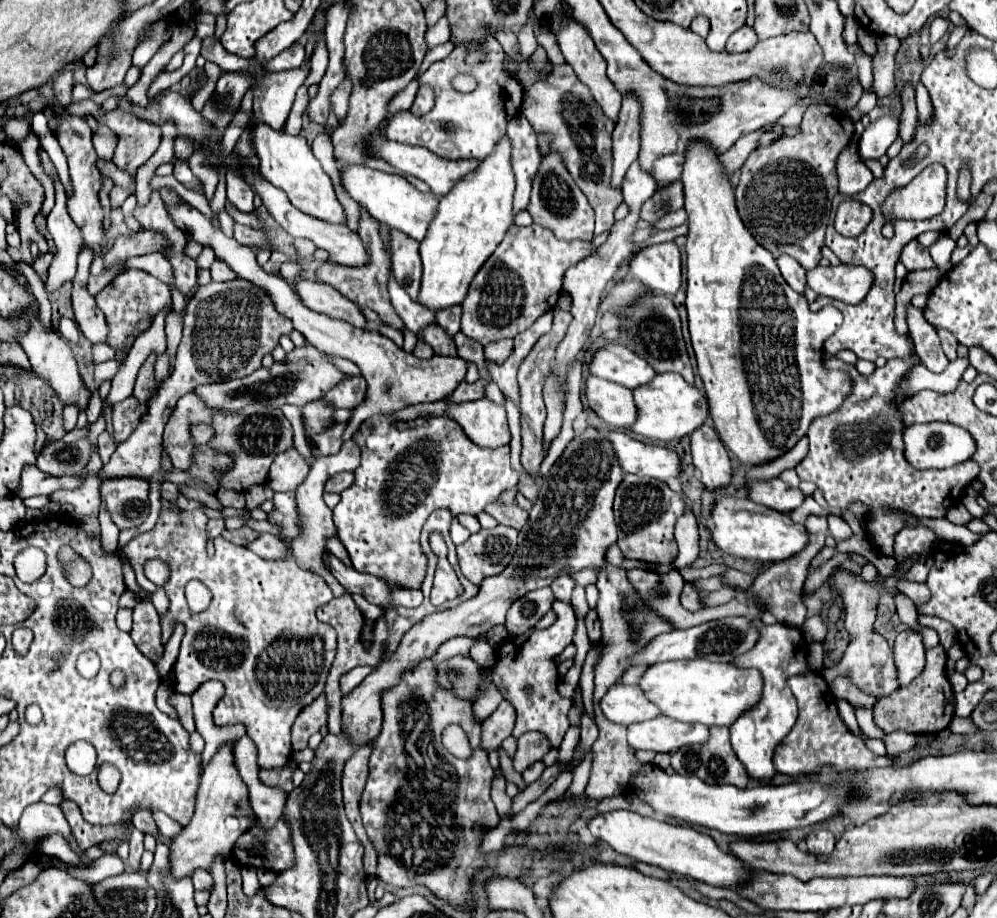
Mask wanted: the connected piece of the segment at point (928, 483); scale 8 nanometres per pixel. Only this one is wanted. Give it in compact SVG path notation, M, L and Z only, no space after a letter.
M836 356L824 360L824 366L846 370L854 380L854 390L848 396L848 400L844 400L844 408L840 408L840 412L832 412L832 416L822 416L812 422L808 430L810 452L796 466L796 472L800 480L810 480L818 488L822 488L824 498L828 506L832 508L846 508L854 502L862 502L868 508L866 518L864 518L866 536L870 544L874 546L874 550L890 558L894 556L894 538L906 526L906 520L908 518L918 518L918 520L920 518L944 518L948 508L960 500L962 490L977 479L980 468L974 461L968 460L968 462L962 462L946 470L916 470L904 458L904 440L902 440L904 420L900 420L902 414L898 410L898 404L902 402L902 394L898 386L900 386L900 380L908 376L908 372L914 366L918 366L916 358L908 356L908 358L888 360L886 366L876 368L870 376L862 376L854 364L846 364L838 360Z

